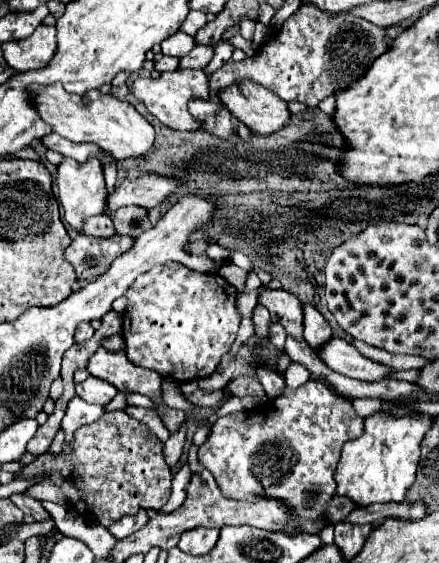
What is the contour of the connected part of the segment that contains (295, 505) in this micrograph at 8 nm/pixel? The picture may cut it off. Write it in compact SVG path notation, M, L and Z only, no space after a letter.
M309 378L297 390L285 388L275 402L249 412L235 412L219 418L209 438L199 446L199 460L213 474L217 486L226 498L233 500L252 500L264 496L279 500L289 508L291 518L283 526L283 534L319 534L329 520L325 518L325 508L335 494L333 472L341 458L341 448L345 442L355 440L363 434L363 418L357 416L349 398L337 394L327 382Z

